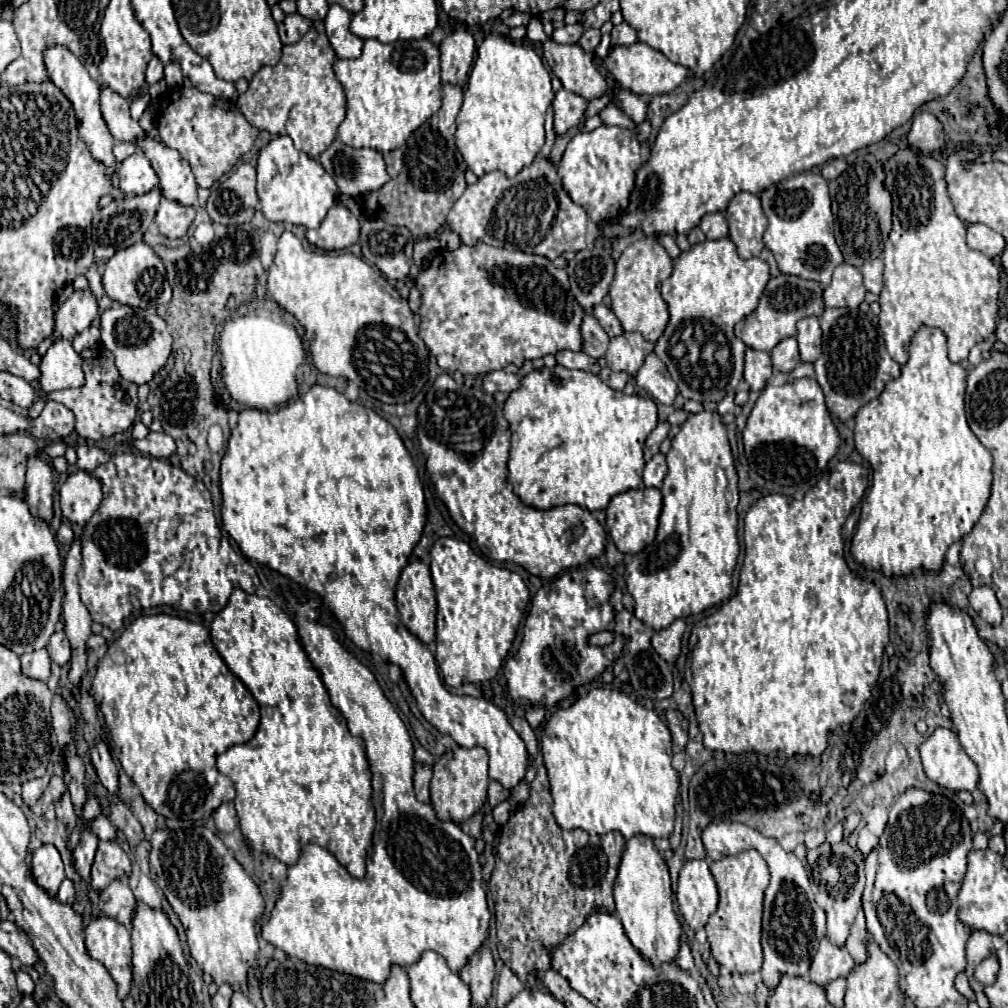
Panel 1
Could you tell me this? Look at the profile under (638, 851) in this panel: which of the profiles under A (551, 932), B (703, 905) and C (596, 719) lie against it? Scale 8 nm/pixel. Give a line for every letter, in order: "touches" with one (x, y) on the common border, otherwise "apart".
A: touches (613, 885)
B: touches (676, 909)
C: touches (641, 834)

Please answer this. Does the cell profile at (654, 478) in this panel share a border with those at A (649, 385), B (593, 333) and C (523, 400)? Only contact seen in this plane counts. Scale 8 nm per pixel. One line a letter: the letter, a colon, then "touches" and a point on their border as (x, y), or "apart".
A: apart
B: apart
C: touches (642, 474)

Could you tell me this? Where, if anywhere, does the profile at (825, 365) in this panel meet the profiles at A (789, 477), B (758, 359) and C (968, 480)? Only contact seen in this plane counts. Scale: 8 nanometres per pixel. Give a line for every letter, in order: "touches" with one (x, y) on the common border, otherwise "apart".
A: touches (824, 398)
B: apart
C: touches (880, 392)

